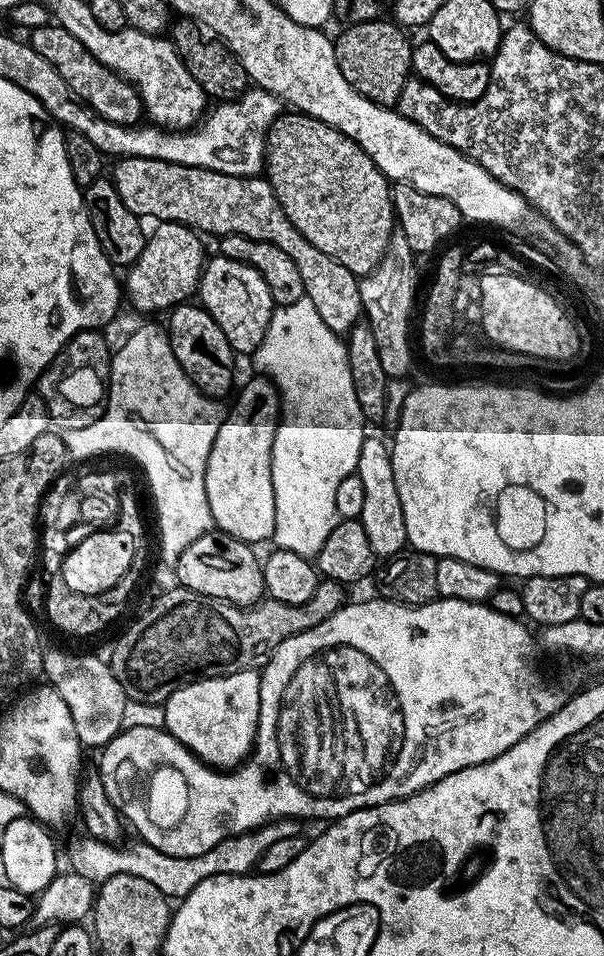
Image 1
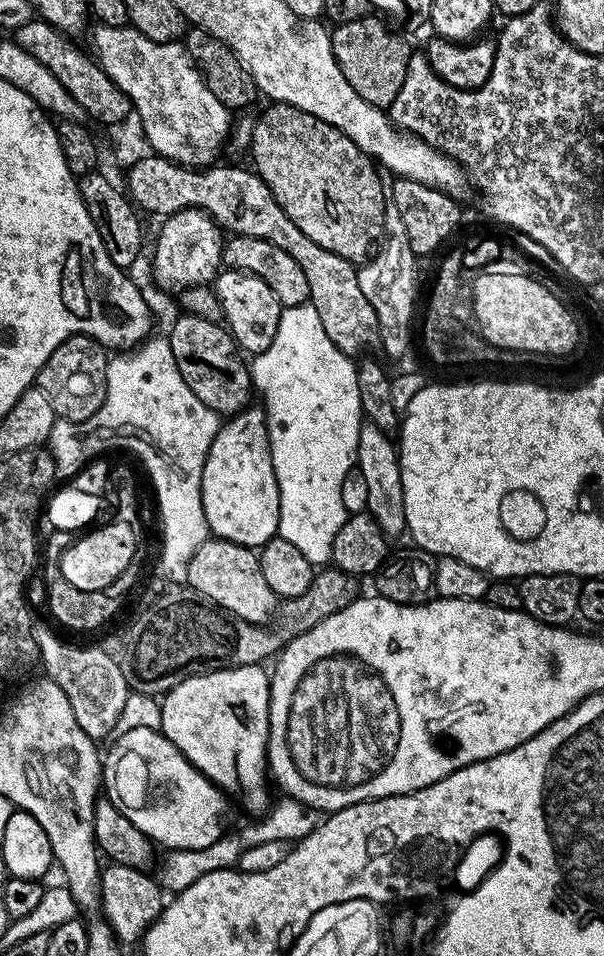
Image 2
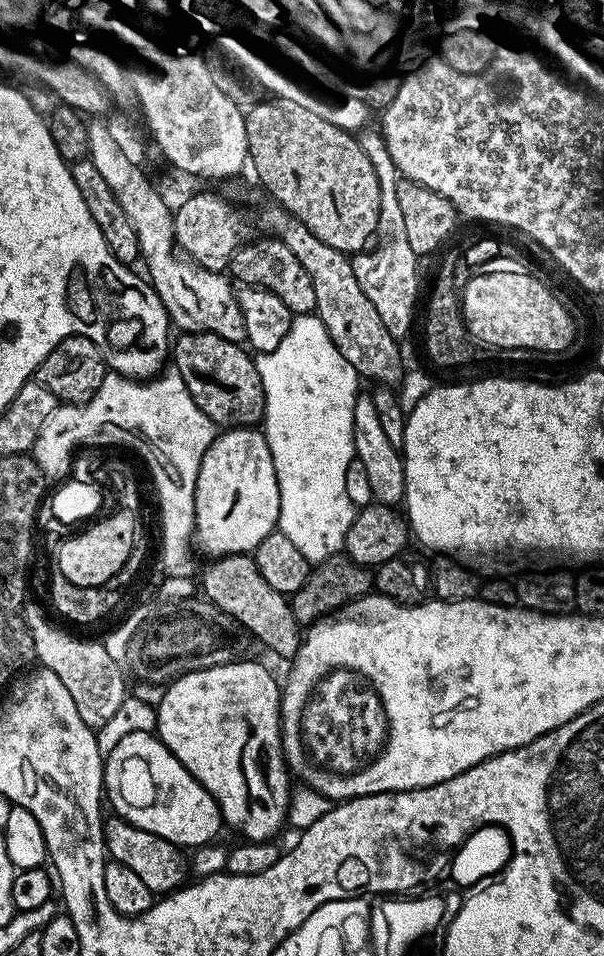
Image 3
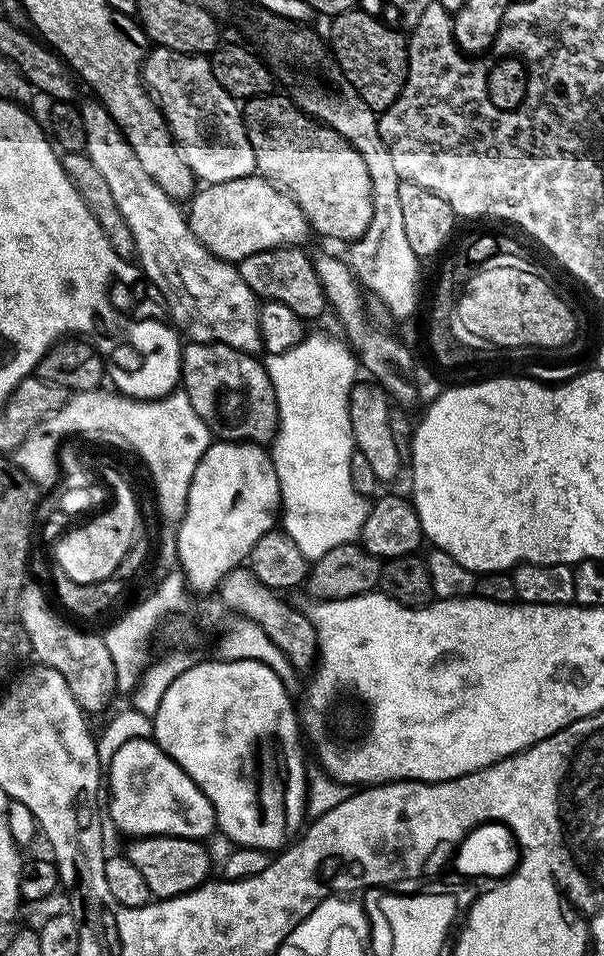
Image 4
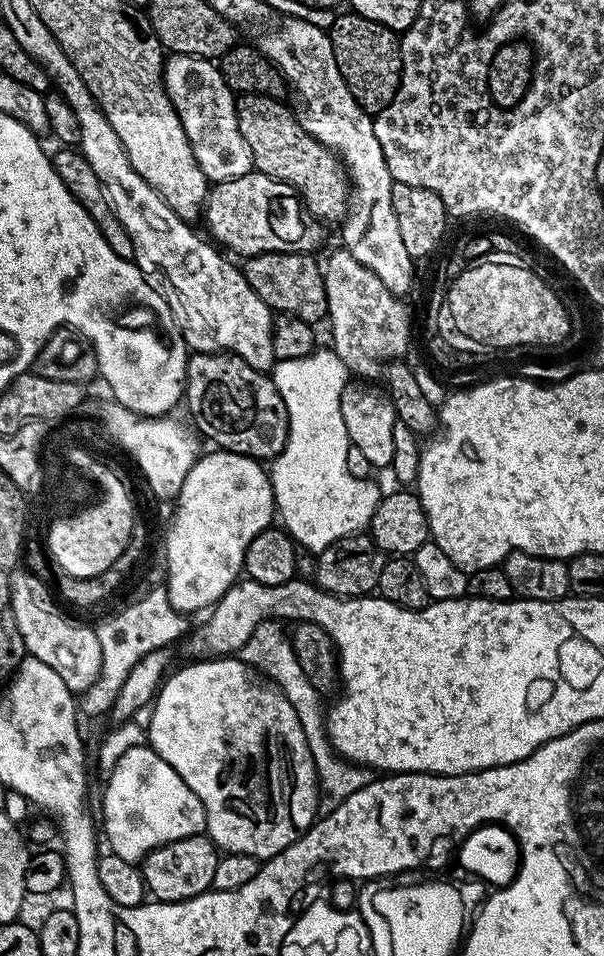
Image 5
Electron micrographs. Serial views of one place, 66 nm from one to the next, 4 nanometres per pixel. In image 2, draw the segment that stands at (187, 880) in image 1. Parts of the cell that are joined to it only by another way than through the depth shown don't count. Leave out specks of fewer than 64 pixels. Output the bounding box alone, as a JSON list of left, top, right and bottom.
[158,798,322,894]

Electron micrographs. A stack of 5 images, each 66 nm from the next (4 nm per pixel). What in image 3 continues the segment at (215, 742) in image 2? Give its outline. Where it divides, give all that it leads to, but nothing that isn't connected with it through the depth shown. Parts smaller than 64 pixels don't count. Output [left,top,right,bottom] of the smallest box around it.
[156,660,293,841]

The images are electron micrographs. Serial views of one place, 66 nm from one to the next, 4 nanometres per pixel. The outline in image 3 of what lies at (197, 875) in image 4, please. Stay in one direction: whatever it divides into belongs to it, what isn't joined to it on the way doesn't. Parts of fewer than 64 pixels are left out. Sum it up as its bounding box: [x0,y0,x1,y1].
[104,815,190,894]

